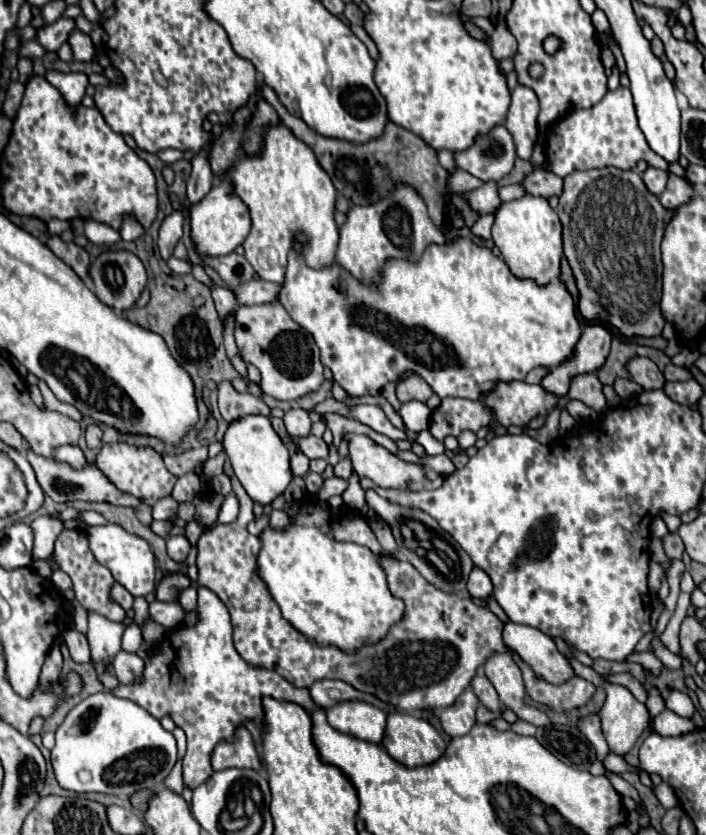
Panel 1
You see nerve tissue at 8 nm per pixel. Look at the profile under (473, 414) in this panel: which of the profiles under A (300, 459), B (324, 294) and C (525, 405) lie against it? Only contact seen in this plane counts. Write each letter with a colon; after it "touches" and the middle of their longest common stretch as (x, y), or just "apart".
A: apart
B: touches (462, 398)
C: touches (490, 408)

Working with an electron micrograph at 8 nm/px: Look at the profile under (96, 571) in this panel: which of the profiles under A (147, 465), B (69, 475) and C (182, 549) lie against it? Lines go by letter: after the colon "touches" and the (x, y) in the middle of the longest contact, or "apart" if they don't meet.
A: apart
B: apart
C: apart

